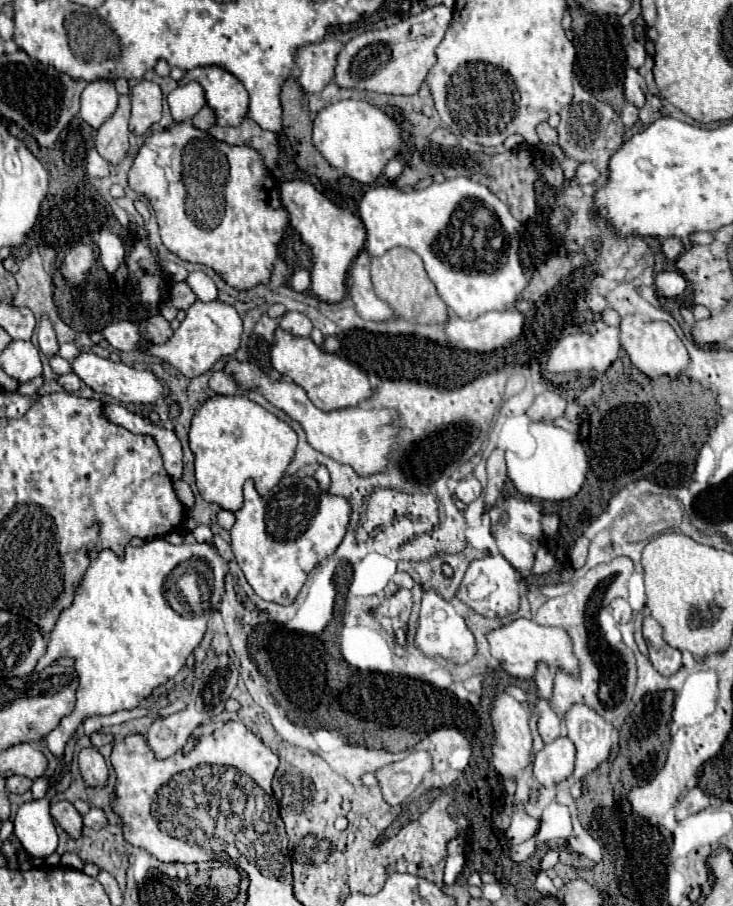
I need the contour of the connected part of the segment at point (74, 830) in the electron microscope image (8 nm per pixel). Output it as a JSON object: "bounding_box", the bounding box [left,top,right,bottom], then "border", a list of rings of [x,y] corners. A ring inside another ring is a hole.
{"bounding_box":[51,801,83,839],"border":[[[57,801],[51,805],[51,817],[65,829],[71,839],[79,839],[83,831],[83,821],[77,809],[69,801]]]}

